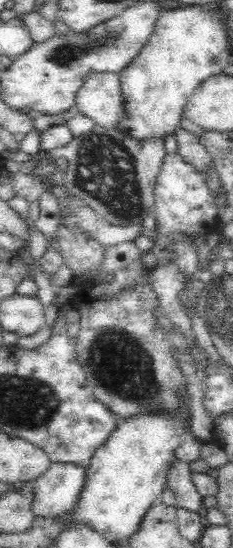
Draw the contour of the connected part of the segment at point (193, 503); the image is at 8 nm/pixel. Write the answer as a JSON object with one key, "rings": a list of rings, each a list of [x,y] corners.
{"rings":[[[173,460],[166,471],[166,487],[176,499],[176,508],[185,508],[192,512],[199,512],[203,497],[191,481],[190,467],[181,460]]]}

